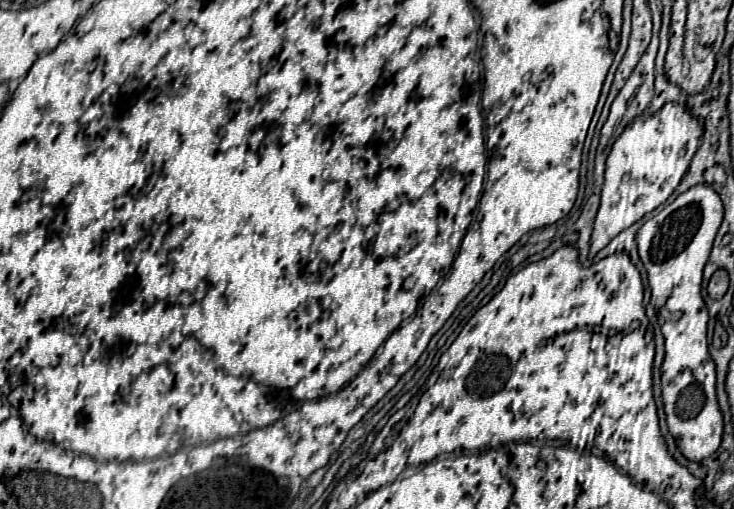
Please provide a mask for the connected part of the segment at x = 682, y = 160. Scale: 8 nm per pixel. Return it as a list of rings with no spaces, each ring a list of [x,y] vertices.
[[[665,104],[659,112],[647,120],[639,118],[625,128],[619,140],[613,144],[605,162],[605,184],[601,192],[601,206],[595,218],[589,258],[603,250],[621,230],[635,224],[647,212],[663,204],[681,178],[685,176],[693,154],[699,148],[701,122],[693,118],[687,108],[679,104]]]

